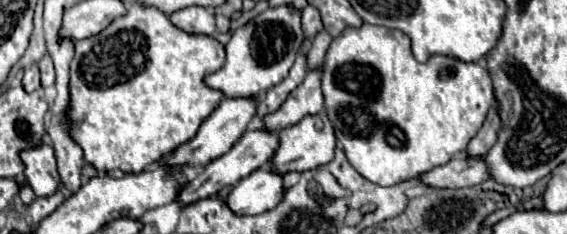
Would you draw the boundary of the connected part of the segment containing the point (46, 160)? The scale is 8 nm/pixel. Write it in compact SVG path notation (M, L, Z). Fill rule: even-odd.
M40 145L36 149L22 151L20 157L26 165L24 173L36 197L54 195L60 189L60 173L56 169L56 155L50 145Z

